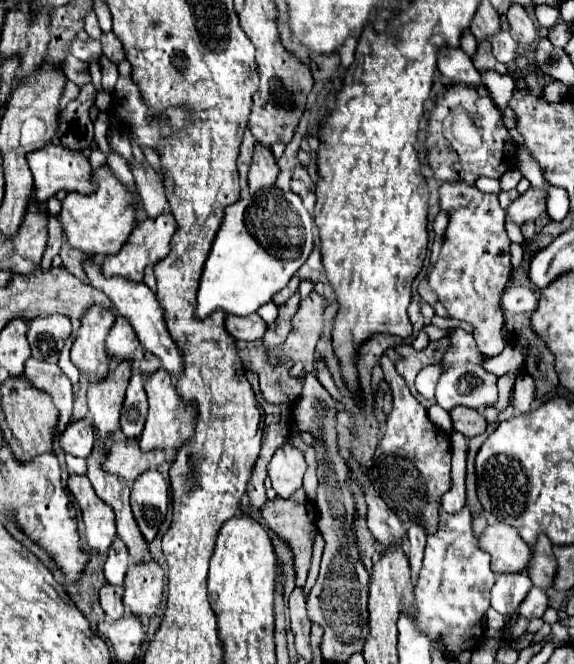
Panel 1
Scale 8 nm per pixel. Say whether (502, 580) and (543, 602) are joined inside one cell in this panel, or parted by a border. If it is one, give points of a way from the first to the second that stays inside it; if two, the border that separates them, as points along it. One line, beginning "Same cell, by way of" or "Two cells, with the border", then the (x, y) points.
Two cells, with the border (517, 614), (518, 608), (521, 606), (523, 599), (527, 597), (529, 591), (534, 586)

